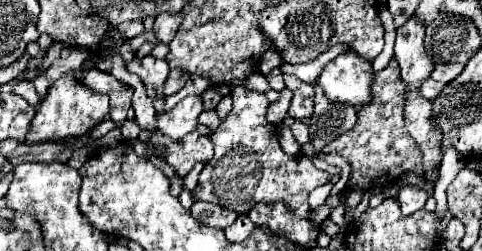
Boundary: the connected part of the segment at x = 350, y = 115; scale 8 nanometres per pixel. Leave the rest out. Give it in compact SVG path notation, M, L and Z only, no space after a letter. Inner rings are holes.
M315 82L315 112L311 116L309 138L317 150L323 150L329 142L339 138L343 132L351 130L357 122L357 112L351 104L329 102Z

